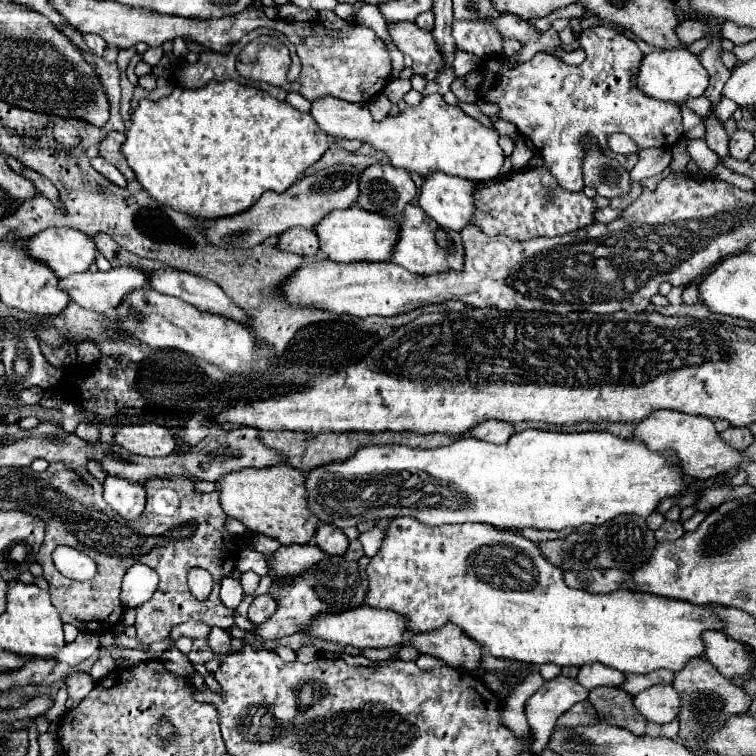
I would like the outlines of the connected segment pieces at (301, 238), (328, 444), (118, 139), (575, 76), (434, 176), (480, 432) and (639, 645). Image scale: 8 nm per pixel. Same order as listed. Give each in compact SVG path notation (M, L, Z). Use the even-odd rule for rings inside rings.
M292 228L278 236L278 248L284 252L300 254L304 258L314 258L318 252L318 236L314 228Z
M270 432L266 434L266 444L272 444L274 450L280 450L280 454L288 456L288 464L292 464L300 472L310 472L312 468L332 464L332 462L344 462L350 456L354 456L362 446L374 446L374 444L404 444L404 446L418 446L418 448L438 448L448 446L456 442L460 436L448 436L448 434L416 434L416 432L328 432L328 434L312 434L312 432Z
M112 132L110 136L106 136L106 138L100 142L100 156L102 156L104 160L108 160L110 164L114 164L114 166L126 176L126 180L132 182L132 180L136 180L136 174L134 174L134 170L126 164L124 156L122 156L122 152L120 152L124 140L126 140L126 134L124 134L124 132Z
M592 26L580 34L580 48L586 52L586 60L580 66L570 66L560 58L550 54L534 54L528 62L522 64L504 64L502 58L484 60L482 76L484 82L480 84L478 96L484 102L496 102L500 106L500 118L512 122L522 136L532 140L536 150L544 158L544 166L550 168L552 176L564 190L580 192L584 188L582 182L582 162L586 154L584 140L592 140L602 154L612 156L608 148L608 136L616 132L628 134L638 148L672 148L682 136L682 116L680 108L674 102L662 102L656 98L648 98L640 92L634 84L634 76L642 64L644 54L636 46L634 40L626 38L624 34L616 32L610 26Z
M430 172L422 176L420 186L420 208L434 218L440 226L450 230L464 230L474 214L474 188L478 184L448 176L444 172Z
M486 420L470 430L470 436L488 440L494 444L504 444L512 434L514 434L514 426L504 420Z
M402 516L402 518L394 518L390 522L386 540L382 550L370 560L368 568L368 580L370 580L370 590L366 596L366 604L368 606L376 606L376 608L386 608L386 610L394 610L400 612L404 616L408 616L410 624L412 624L412 632L430 632L440 628L446 622L452 622L456 626L460 626L468 636L472 636L482 648L486 648L492 656L496 658L510 658L510 660L518 660L518 662L526 662L526 664L558 664L558 666L584 666L584 664L592 664L592 662L600 662L604 666L616 668L624 674L648 674L652 670L672 670L678 672L682 670L690 660L694 658L702 658L704 656L704 642L702 642L702 634L706 630L722 630L724 622L720 620L718 614L714 614L714 610L710 606L696 606L696 604L688 604L682 600L668 600L664 596L648 596L642 592L624 592L624 590L616 590L612 594L588 594L584 590L574 590L568 588L562 580L562 570L556 568L552 562L548 562L538 546L526 538L522 538L520 534L514 534L512 530L498 530L490 524L444 524L444 526L426 526L418 520L412 520L410 516Z

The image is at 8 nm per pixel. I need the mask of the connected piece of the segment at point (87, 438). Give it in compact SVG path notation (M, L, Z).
M78 424L78 428L76 428L74 434L80 436L84 442L90 442L90 444L94 444L94 442L100 440L100 428L94 426L94 424Z

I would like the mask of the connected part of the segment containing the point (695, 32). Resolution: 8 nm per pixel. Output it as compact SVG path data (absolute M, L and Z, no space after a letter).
M696 18L683 20L678 25L678 38L687 45L706 36L708 27Z

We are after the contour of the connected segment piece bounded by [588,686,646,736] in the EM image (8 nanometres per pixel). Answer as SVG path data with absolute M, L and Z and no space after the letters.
M600 686L590 690L592 706L596 708L602 722L608 722L612 726L620 726L634 736L646 734L646 718L636 712L632 704L632 696L628 692L622 692L620 688Z

